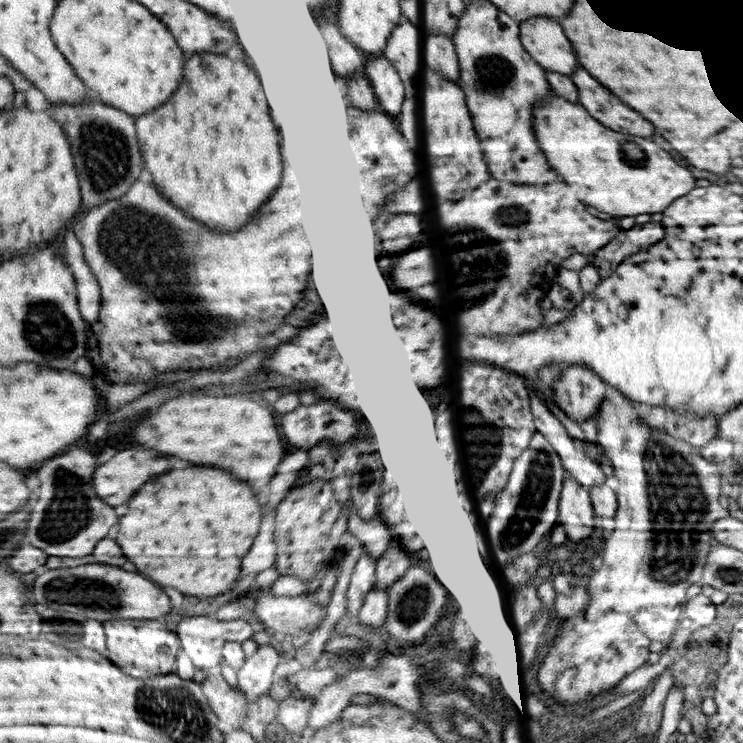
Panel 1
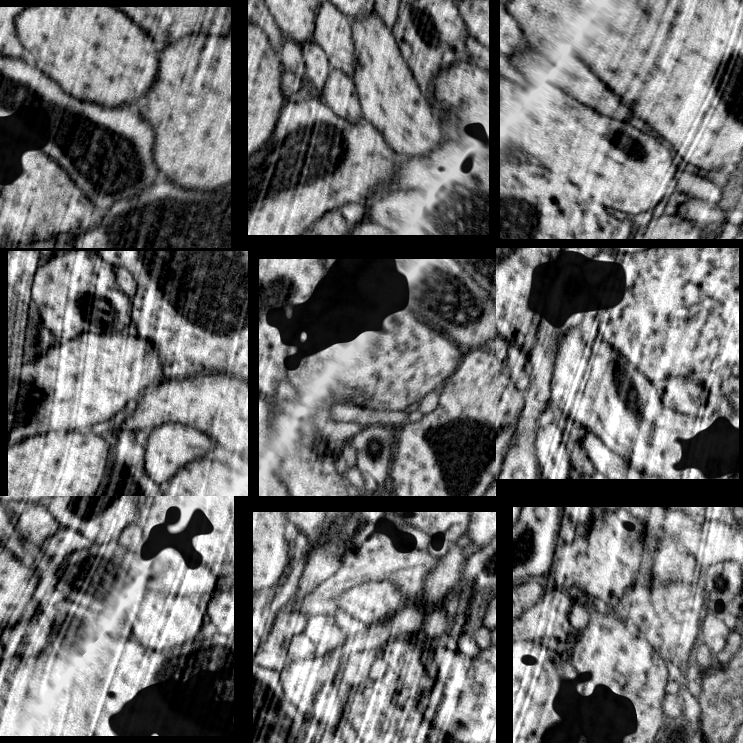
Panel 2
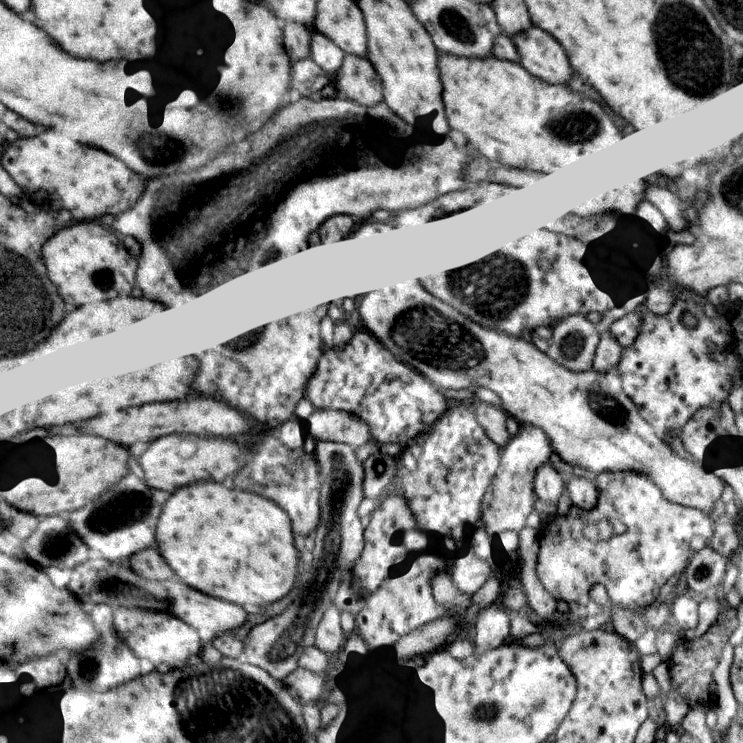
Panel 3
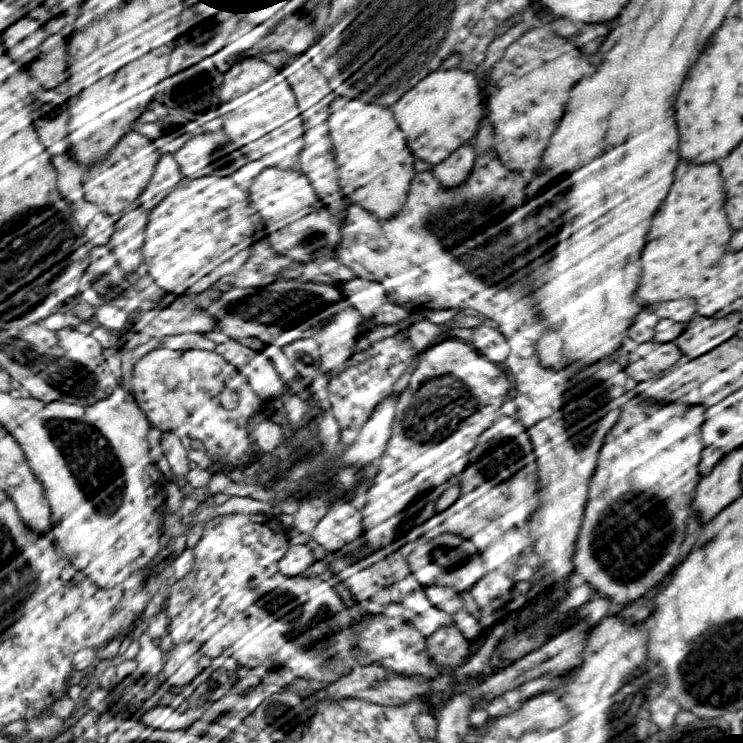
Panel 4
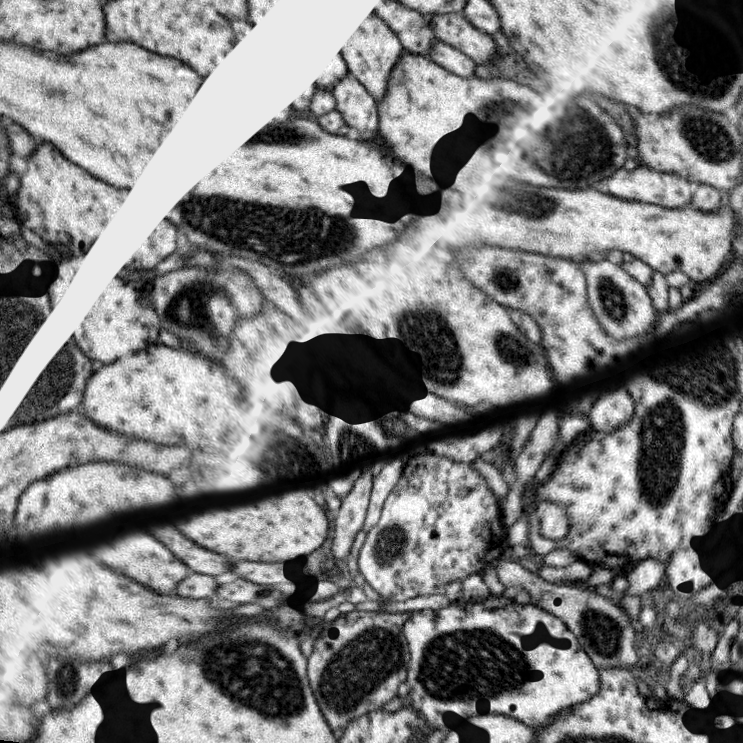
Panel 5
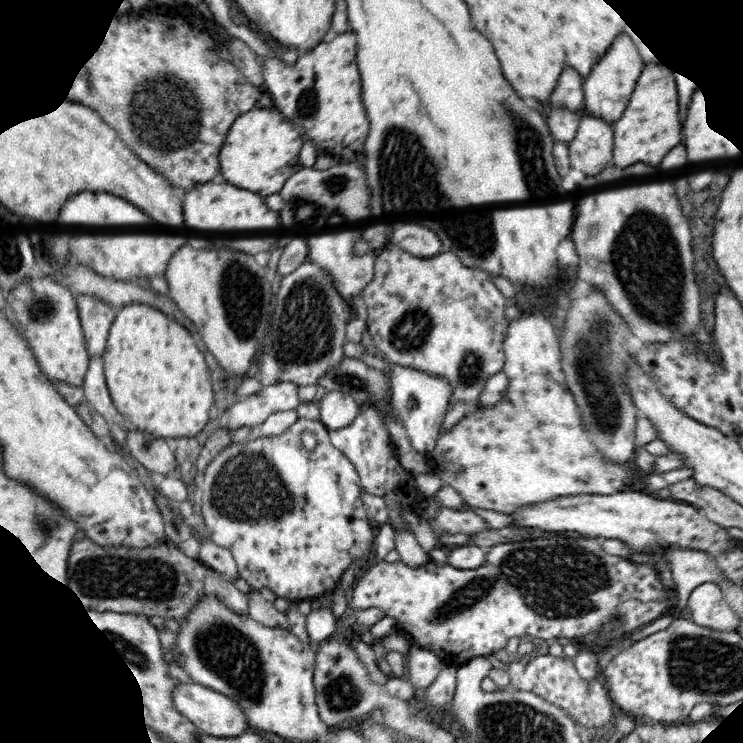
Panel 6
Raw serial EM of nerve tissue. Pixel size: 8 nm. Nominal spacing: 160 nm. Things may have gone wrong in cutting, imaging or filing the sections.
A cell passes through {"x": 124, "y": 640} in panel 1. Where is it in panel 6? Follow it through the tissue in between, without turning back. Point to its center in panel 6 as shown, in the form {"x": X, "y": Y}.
{"x": 47, "y": 317}

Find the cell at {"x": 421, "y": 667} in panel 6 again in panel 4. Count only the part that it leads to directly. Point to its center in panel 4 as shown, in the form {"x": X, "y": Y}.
{"x": 181, "y": 665}

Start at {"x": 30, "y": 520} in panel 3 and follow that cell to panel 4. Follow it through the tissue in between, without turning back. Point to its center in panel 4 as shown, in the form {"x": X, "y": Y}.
{"x": 292, "y": 34}

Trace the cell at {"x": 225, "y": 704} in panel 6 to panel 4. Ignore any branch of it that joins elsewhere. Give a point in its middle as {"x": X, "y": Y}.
{"x": 5, "y": 464}

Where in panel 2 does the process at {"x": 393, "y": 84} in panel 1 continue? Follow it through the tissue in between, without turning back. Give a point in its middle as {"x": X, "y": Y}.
{"x": 316, "y": 67}

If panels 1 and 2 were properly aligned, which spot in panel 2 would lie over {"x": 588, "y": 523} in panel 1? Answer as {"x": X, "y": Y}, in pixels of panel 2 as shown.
{"x": 602, "y": 533}

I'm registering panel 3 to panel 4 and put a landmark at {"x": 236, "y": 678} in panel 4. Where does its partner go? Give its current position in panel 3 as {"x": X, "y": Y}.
{"x": 703, "y": 541}

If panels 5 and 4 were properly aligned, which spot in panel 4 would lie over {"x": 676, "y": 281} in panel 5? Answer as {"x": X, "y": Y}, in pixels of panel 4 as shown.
{"x": 491, "y": 632}

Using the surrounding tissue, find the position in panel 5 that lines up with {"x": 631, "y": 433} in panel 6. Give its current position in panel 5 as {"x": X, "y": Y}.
{"x": 614, "y": 262}

